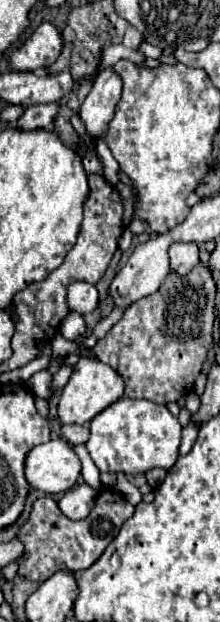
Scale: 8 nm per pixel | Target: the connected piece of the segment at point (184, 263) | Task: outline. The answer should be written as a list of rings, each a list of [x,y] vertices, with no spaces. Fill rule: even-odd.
[[[172,242],[168,254],[170,254],[170,268],[180,276],[188,274],[200,262],[198,246],[194,242]]]

